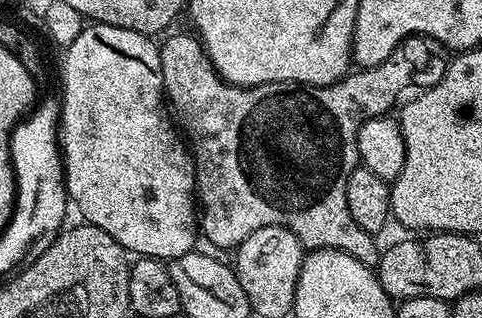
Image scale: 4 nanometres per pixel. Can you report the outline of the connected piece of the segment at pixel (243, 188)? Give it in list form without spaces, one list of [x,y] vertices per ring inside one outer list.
[[[192,32],[172,33],[159,45],[165,101],[191,150],[193,167],[197,170],[195,197],[199,202],[200,236],[224,249],[236,250],[247,235],[265,225],[278,225],[295,234],[306,250],[338,249],[359,259],[359,263],[376,266],[379,248],[373,242],[374,234],[356,225],[347,205],[348,177],[359,166],[357,132],[364,121],[386,116],[389,108],[398,104],[400,89],[418,85],[416,88],[424,91],[443,79],[447,61],[437,54],[442,52],[442,45],[432,37],[408,37],[383,63],[373,69],[350,72],[330,85],[296,85],[284,81],[246,87],[232,85],[217,74]]]

